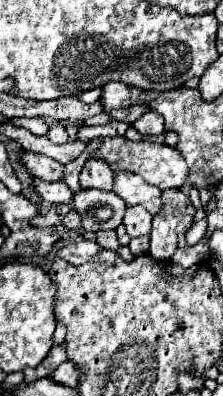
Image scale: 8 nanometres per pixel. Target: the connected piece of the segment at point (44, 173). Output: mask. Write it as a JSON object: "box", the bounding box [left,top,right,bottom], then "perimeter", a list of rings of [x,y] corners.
{"box":[20,153,66,183],"perimeter":[[[22,153],[20,155],[22,161],[26,163],[28,167],[28,173],[32,173],[34,177],[42,179],[42,181],[50,181],[50,183],[56,183],[56,181],[62,181],[64,179],[64,169],[66,165],[62,165],[60,161],[56,159],[50,159],[46,155],[38,155],[38,153]]]}

